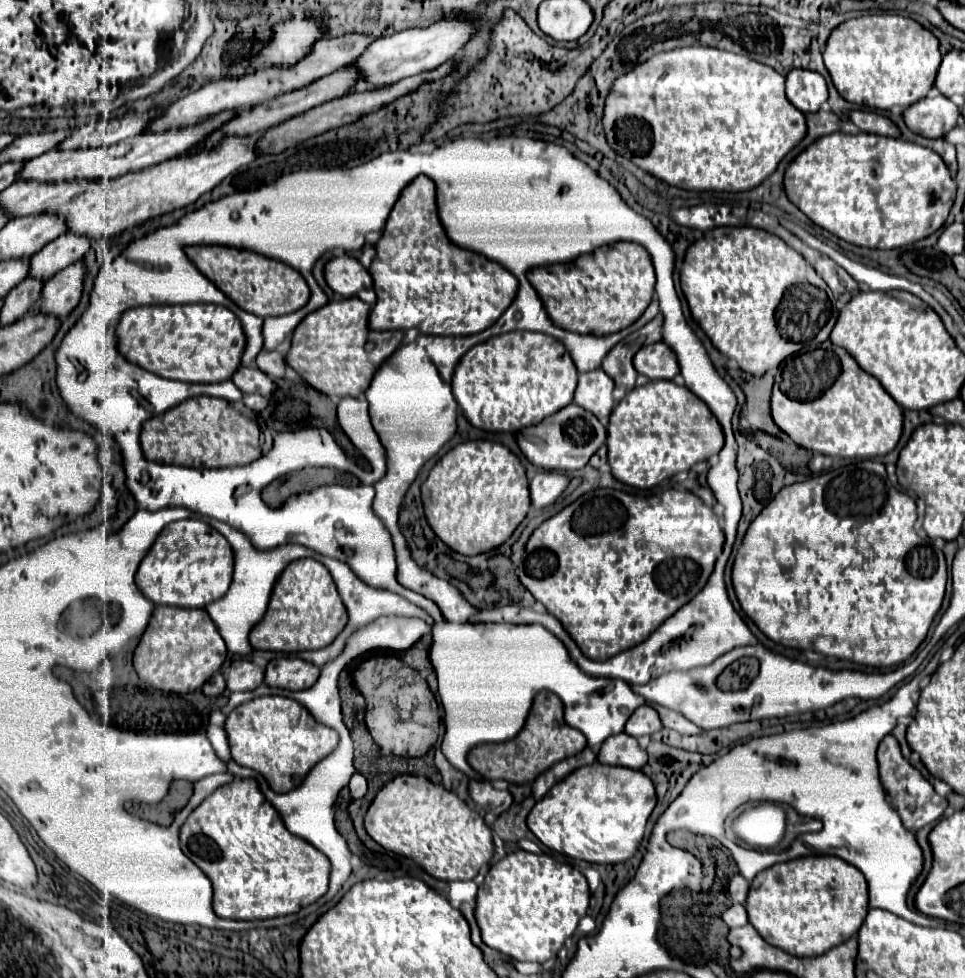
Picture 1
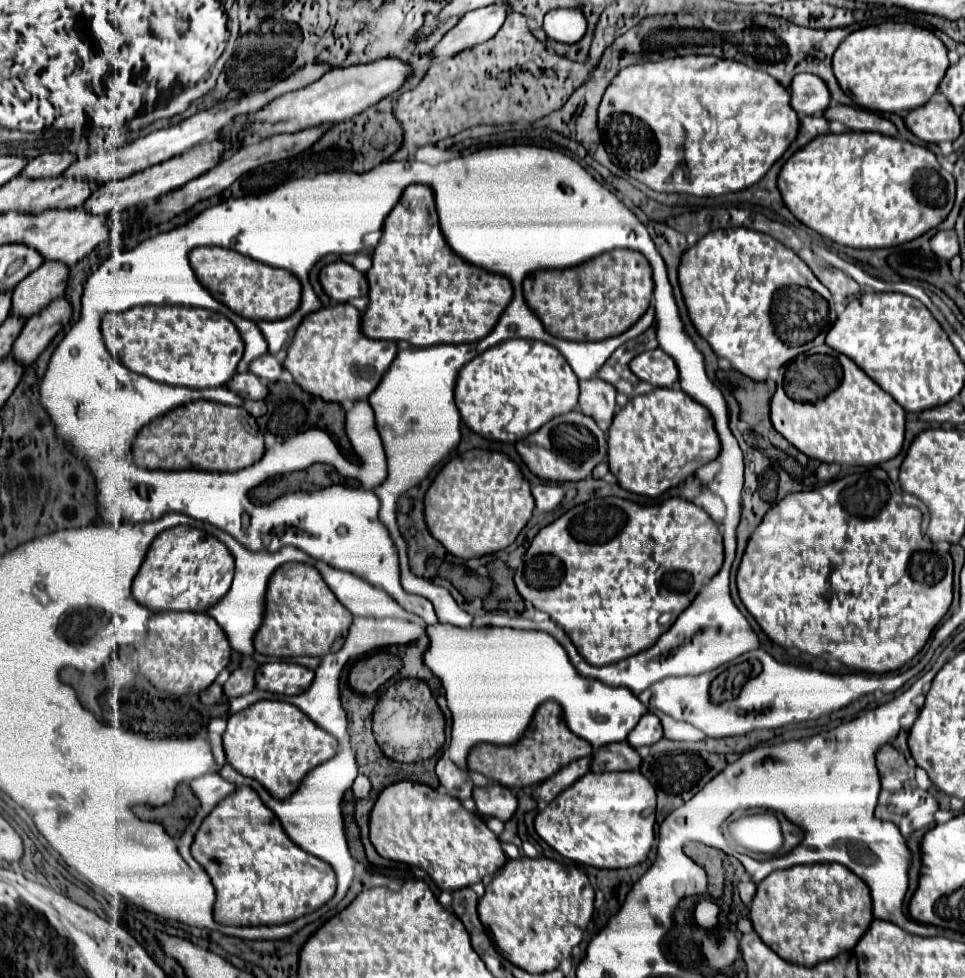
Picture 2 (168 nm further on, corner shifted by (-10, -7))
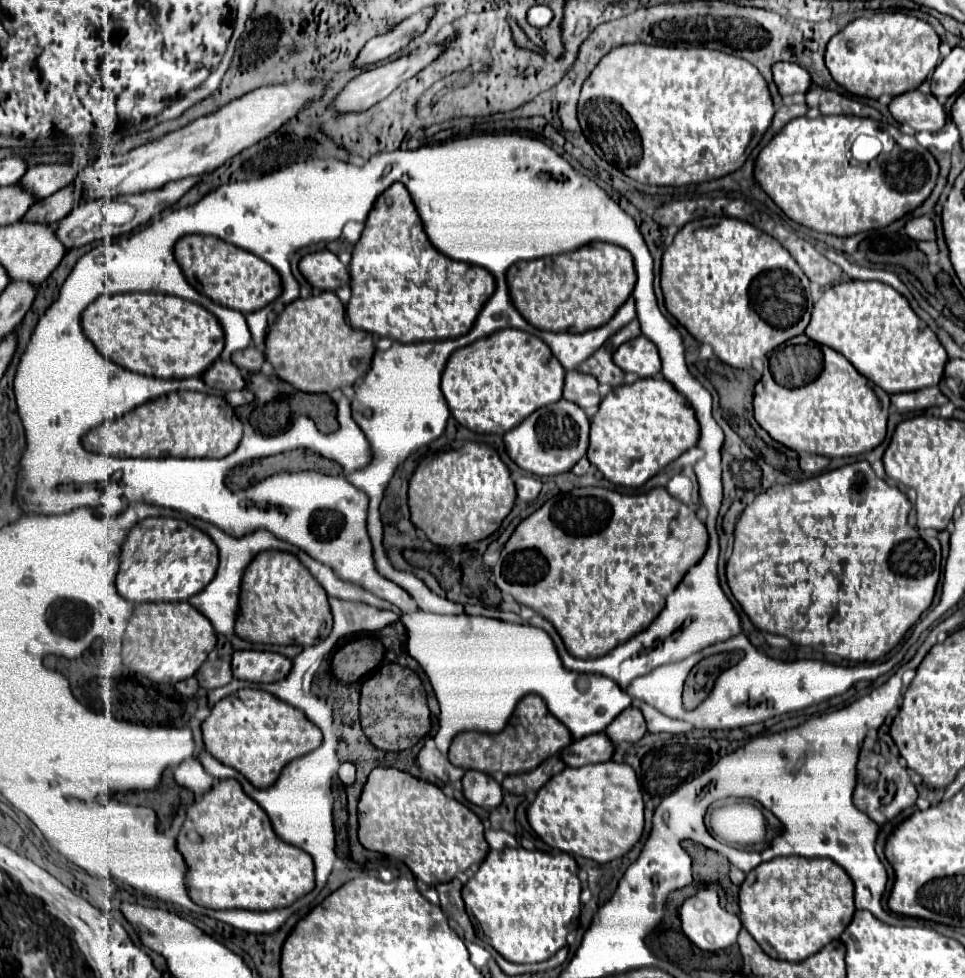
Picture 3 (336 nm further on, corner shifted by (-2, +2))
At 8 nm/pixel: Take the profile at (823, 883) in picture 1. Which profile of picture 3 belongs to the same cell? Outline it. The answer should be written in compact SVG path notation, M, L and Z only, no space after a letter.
M775 858L751 870L739 890L741 924L773 958L803 962L841 936L855 914L853 882L827 858Z

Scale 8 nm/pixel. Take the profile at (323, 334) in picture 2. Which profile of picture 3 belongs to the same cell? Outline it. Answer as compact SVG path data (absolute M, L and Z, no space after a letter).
M321 292L309 298L297 298L277 314L265 336L265 358L275 368L277 378L293 384L301 392L333 392L343 386L353 386L357 378L365 376L373 358L373 336L363 330L353 330L343 318L343 304L333 292Z

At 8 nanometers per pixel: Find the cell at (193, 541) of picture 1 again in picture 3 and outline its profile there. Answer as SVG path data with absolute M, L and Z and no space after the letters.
M145 518L137 522L119 552L117 592L129 602L189 600L201 592L217 572L219 550L199 528L177 518Z

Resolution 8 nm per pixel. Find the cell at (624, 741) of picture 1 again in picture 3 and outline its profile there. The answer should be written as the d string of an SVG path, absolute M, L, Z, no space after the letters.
M605 732L599 734L589 734L587 738L573 740L567 750L561 752L563 762L571 768L579 768L585 764L597 764L597 762L607 762L613 756L613 744L605 736Z

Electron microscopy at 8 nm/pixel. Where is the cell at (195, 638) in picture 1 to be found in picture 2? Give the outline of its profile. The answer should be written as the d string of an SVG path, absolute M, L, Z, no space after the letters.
M163 611L149 619L149 633L139 647L139 673L159 691L191 695L205 691L229 665L231 645L219 623L207 613Z

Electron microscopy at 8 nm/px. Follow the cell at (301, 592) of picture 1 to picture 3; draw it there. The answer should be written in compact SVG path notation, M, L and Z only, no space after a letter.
M263 550L245 568L239 594L235 634L257 644L311 646L329 636L333 616L327 594L297 556L281 550Z

